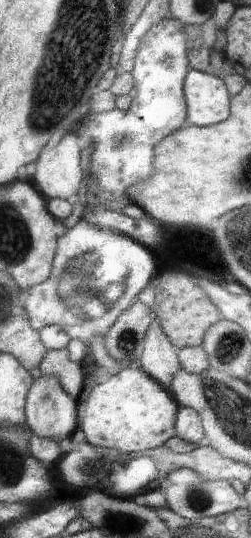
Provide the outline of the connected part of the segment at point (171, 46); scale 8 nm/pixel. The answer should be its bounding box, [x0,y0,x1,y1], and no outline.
[75,19,190,212]

